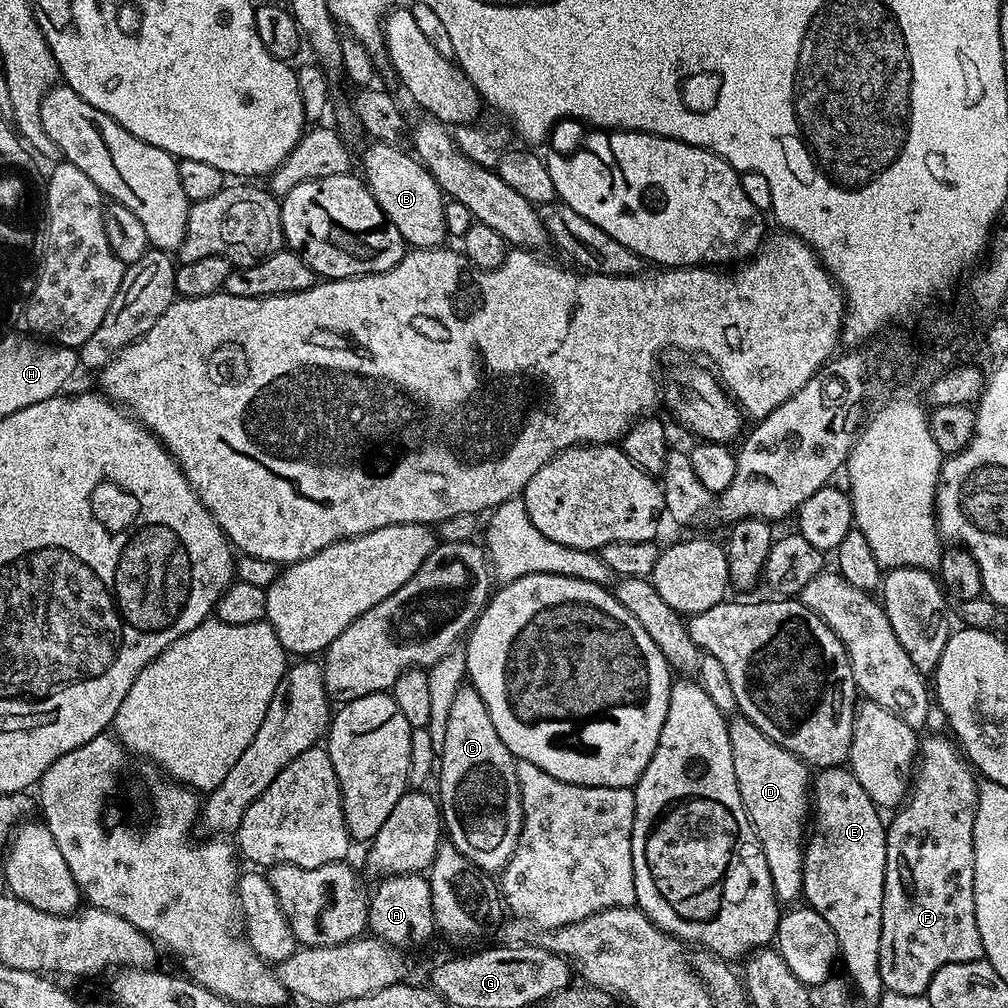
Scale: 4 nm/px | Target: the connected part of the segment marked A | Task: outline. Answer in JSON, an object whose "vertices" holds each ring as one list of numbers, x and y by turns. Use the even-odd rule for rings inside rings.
{"vertices":[[427,875,385,876,379,883,368,901,368,928,371,935,401,950,422,947,431,938,432,932,434,936,437,931]]}

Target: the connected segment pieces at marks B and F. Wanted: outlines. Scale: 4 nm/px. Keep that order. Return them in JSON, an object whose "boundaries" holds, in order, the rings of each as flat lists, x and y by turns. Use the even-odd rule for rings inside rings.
{"boundaries":[[[372,142,369,145,369,148,364,152,364,172,362,171,362,179,374,194,374,198,378,202,382,214,386,214,386,218,390,222,394,222,398,234,402,234,405,245,412,248,441,247,446,240,444,230,444,206,446,197,440,191,436,179,429,174,428,169,416,159,411,151,403,152,405,149,395,144,378,144]],[[947,735,945,736,928,736,925,740,923,737,919,741,918,763,914,768,914,779,910,785,910,791,904,803,895,809,896,817,892,821,889,819,886,824,885,886,882,894,882,938,878,949,878,971,885,989,894,994,923,996,927,993,934,974,938,974,942,966,950,966,954,962,974,962,981,959,984,954,982,938,978,934,978,918,974,914,974,818,980,793,978,776,972,765,958,751,957,745]]]}

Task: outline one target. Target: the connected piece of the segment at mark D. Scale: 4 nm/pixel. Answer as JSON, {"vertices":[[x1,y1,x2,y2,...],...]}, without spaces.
{"vertices":[[743,718,733,719,728,725,730,734,730,754,734,754,734,778,738,778,738,790,742,794,744,808,750,822,758,834,762,854,766,854,766,866,770,866,770,882,774,882,774,894,781,902,801,899,803,890,803,856,806,841,804,819,810,816,810,773,809,765,800,760,790,750,778,746,758,726]]}

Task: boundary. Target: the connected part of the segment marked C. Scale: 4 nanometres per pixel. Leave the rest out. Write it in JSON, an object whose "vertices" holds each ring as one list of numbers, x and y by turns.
{"vertices":[[463,686,454,694,450,718,446,718,446,738,438,756,438,803,447,839,474,866,489,874,503,873,518,846,524,821,516,773,518,761,506,742,498,738,490,712,475,688]]}

